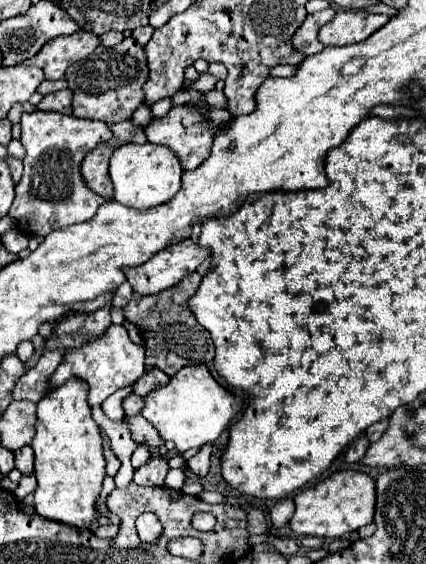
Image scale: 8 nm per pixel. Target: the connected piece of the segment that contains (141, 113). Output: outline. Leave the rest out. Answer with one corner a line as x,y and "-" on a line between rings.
148,105
138,107
138,109
134,111
134,115
132,115
132,121
134,121
134,125
138,125
138,127
146,127
150,121
154,121
152,109
150,109

